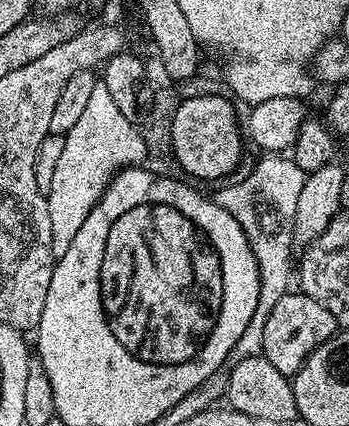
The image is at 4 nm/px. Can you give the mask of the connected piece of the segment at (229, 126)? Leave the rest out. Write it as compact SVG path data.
M227 94L181 98L173 115L171 154L176 155L177 165L186 174L196 179L224 181L240 163L240 154L244 151L240 133L242 137L242 126L235 113L235 105Z

